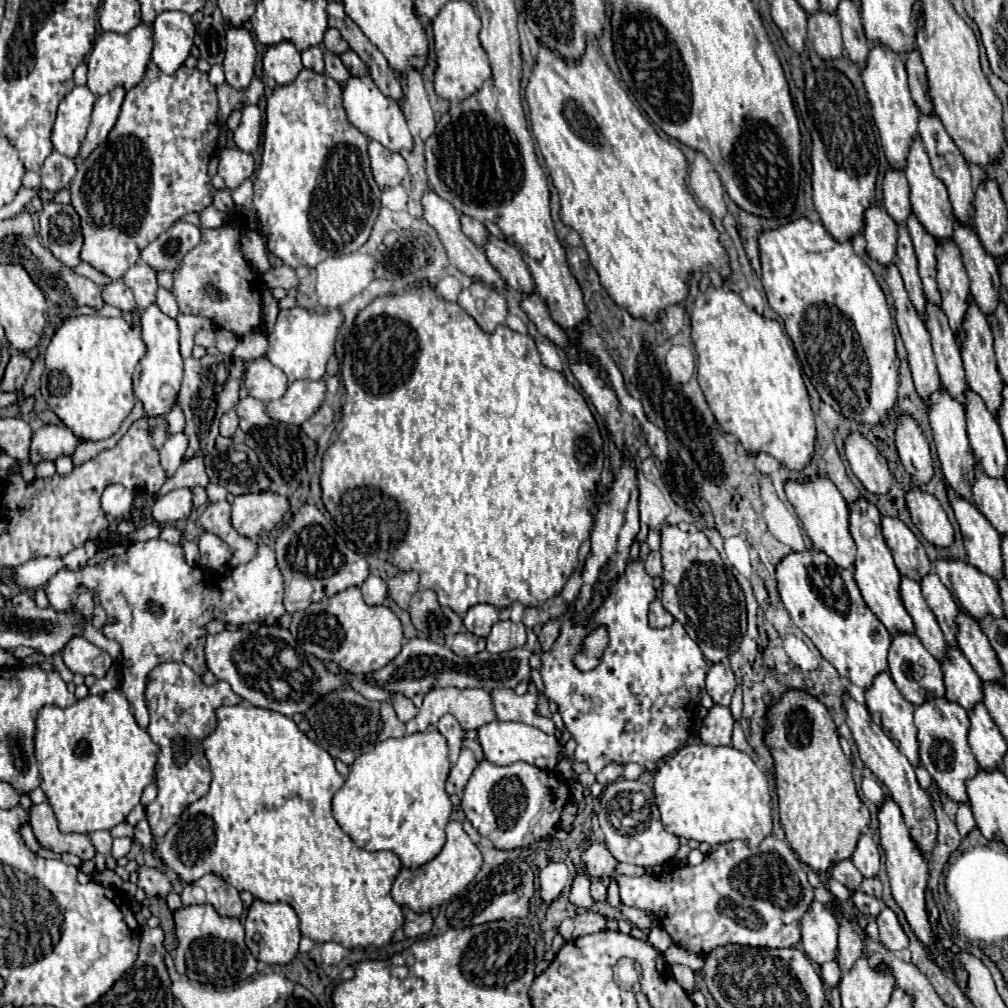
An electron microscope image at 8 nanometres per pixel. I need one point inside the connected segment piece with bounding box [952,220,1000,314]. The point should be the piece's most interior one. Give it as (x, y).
(982, 269)

